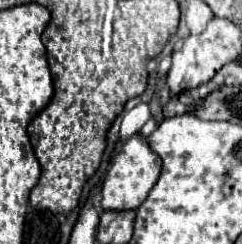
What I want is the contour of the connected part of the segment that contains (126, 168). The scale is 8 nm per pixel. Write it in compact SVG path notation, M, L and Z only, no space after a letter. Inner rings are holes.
M134 134L130 138L126 138L118 152L112 156L110 160L110 170L106 172L104 184L102 184L102 206L104 210L130 210L130 208L138 208L148 192L152 190L154 182L158 180L162 168L162 160L158 158L156 152L152 152L152 148L148 146L148 140L142 134Z

